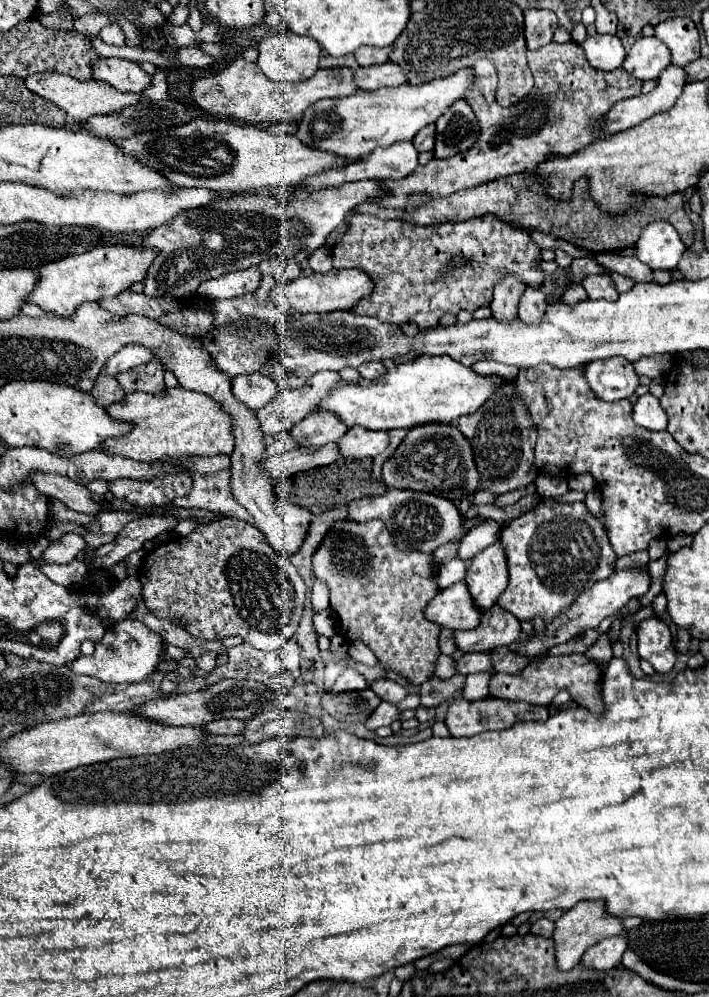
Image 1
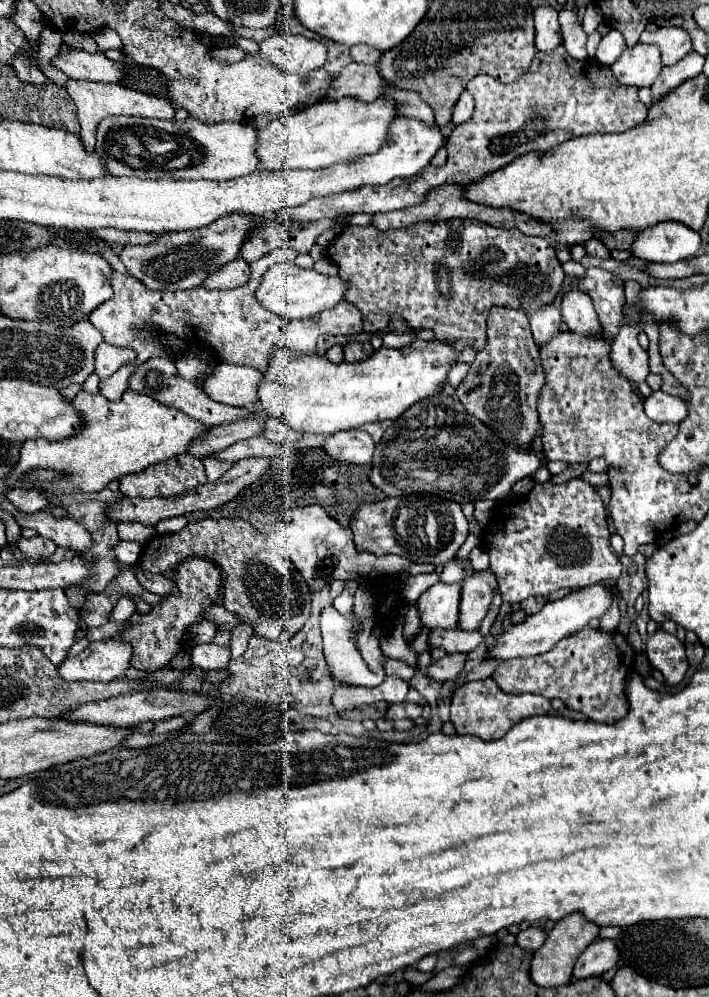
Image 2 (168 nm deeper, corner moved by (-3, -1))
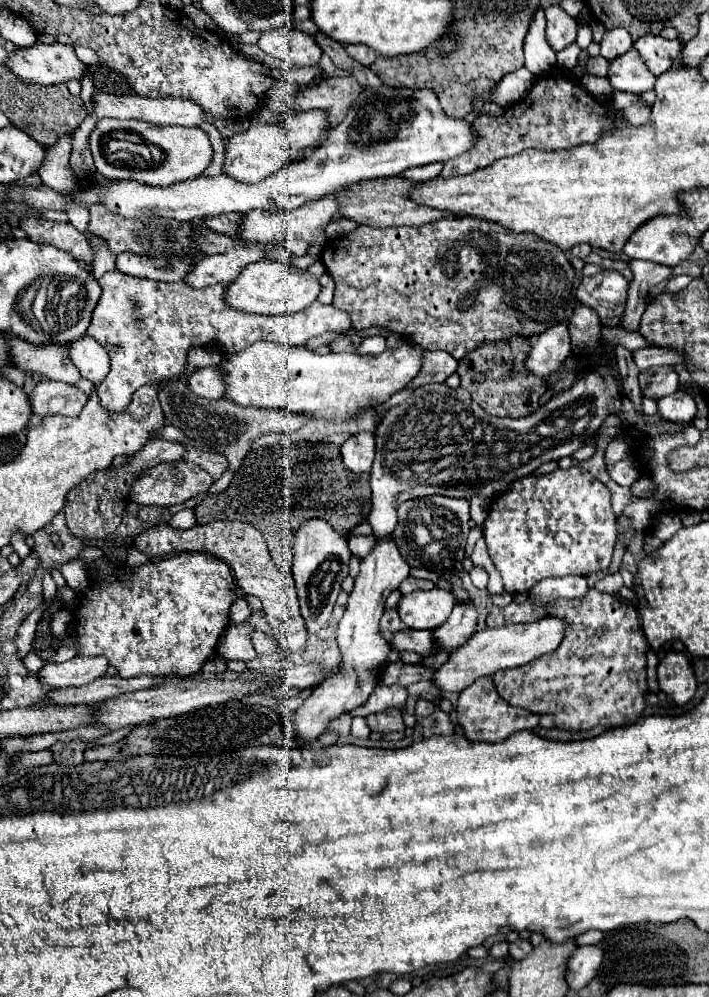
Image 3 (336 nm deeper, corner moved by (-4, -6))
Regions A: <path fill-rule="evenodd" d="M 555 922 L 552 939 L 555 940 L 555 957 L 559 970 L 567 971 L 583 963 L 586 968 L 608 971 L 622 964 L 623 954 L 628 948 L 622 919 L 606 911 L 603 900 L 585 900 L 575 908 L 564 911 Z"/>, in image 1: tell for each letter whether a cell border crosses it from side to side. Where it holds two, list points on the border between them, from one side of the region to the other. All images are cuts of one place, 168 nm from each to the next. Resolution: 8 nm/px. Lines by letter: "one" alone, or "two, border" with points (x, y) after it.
A: two, border (624, 934), (606, 936), (599, 940), (582, 955), (580, 962)

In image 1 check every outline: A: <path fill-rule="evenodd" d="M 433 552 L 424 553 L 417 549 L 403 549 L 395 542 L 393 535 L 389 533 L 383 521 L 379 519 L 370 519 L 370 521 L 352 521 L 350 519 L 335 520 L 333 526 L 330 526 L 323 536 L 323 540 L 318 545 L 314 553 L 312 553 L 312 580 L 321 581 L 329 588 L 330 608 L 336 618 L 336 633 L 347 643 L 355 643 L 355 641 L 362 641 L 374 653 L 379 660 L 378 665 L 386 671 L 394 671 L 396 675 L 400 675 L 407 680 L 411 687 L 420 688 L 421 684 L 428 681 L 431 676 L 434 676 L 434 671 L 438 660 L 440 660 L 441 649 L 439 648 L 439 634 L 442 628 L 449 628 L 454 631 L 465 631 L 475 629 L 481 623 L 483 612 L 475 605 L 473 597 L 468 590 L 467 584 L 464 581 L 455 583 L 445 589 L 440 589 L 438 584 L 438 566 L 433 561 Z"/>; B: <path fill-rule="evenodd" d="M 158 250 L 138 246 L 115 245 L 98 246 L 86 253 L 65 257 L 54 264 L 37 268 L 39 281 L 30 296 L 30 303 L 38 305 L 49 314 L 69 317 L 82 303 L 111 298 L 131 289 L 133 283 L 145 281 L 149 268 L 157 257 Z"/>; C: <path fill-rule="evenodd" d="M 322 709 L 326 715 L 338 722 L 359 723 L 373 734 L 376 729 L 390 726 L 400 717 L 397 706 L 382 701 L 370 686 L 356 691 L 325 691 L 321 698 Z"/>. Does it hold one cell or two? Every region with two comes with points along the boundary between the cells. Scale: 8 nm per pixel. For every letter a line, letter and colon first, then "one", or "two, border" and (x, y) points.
A: two, border (440, 589), (424, 608), (424, 616), (438, 624), (441, 628)
B: one
C: two, border (382, 701), (372, 713), (363, 725)

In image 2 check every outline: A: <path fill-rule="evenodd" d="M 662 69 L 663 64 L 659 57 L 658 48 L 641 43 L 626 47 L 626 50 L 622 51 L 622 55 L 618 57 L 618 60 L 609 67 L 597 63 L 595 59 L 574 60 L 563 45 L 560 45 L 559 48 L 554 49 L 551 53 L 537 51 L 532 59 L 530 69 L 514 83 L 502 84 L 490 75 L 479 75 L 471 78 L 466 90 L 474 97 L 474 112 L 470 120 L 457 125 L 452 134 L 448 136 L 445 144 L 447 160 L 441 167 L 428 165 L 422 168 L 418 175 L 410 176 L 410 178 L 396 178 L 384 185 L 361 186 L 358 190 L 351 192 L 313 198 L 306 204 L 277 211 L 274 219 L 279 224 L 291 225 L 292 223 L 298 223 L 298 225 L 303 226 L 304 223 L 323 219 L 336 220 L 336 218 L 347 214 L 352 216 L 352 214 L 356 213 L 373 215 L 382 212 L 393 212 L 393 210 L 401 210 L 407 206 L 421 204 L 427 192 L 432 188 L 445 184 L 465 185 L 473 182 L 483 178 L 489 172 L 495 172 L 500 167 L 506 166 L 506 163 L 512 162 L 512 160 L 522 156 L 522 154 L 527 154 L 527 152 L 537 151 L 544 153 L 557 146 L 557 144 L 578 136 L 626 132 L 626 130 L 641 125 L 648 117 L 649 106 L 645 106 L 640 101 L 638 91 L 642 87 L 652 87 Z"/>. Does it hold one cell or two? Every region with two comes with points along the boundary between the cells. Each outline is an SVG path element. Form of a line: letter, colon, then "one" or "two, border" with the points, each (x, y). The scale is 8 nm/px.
A: two, border (609, 67), (610, 72), (621, 83), (633, 85), (638, 89)

